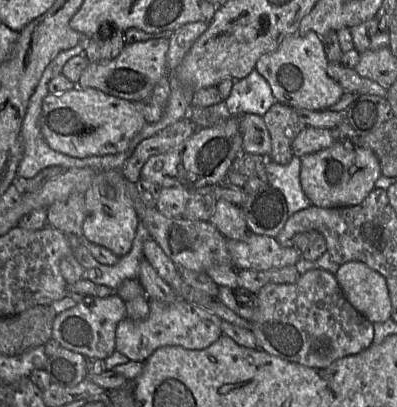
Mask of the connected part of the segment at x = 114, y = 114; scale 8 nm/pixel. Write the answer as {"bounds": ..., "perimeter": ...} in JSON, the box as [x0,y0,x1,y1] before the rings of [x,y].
{"bounds":[40,85,146,158],"perimeter":[[[77,85],[61,94],[49,93],[40,114],[41,131],[47,144],[57,152],[76,158],[124,152],[146,124],[134,102]]]}

